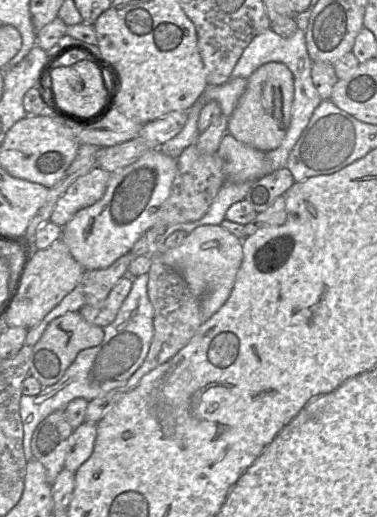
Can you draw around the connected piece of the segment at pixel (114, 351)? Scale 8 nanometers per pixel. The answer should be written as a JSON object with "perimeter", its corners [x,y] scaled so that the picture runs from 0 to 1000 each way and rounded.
{"perimeter":[[[393,528],[353,538],[347,563],[326,582],[305,619],[273,634],[276,654],[268,665],[212,679],[149,743],[117,749],[93,766],[58,764],[53,805],[64,836],[61,868],[72,894],[90,886],[82,849],[93,828],[111,812],[151,793],[170,793],[194,772],[223,770],[236,778],[329,747],[377,706],[408,650],[408,600],[393,573],[393,544]]]}

